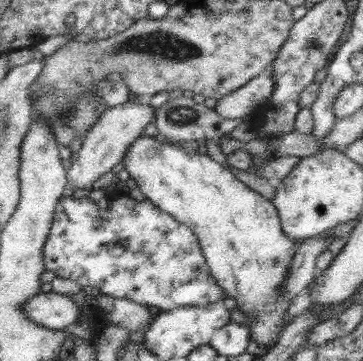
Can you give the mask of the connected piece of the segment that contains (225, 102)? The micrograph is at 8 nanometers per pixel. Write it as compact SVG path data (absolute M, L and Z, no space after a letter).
M270 67L243 88L218 100L215 105L216 112L230 119L246 117L257 107L266 103L270 95L274 95L274 87L276 87L274 83L276 83L274 71Z

